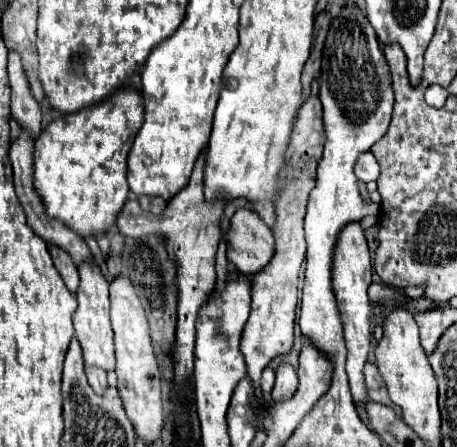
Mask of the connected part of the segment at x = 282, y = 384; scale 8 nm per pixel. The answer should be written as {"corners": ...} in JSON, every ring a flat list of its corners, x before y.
{"corners":[[281,364,275,370,275,374,277,374,277,380,275,380,271,398,275,402,289,400,297,392,297,370,293,366,289,366,289,364]]}

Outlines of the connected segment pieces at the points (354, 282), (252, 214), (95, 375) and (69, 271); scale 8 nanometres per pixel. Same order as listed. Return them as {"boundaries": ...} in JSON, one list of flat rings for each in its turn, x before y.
{"boundaries":[[[351,222,343,228,335,242,335,258,333,258,333,292,339,304,339,314,343,320,343,336,347,346,347,376,351,384,353,402,365,408,367,402,367,386,363,380,363,366,367,362,367,354,371,348,371,306,367,298,367,288,371,284,371,258,367,240,361,228,361,222]],[[239,208,225,232,227,240,227,260,235,264,235,268,253,276,259,272,273,256,273,232,259,218,259,214,251,208]],[[85,368,87,372,87,380,89,384,95,388,95,392,103,394,105,388,107,388,107,374,103,368]],[[49,246,49,248,51,248,51,256,53,256,53,262,55,262,55,268,59,270,59,274,65,280,67,288,75,294,77,286,79,286,77,266,73,264,71,256,67,256,67,252,63,252,63,248,55,248,55,246]]]}

